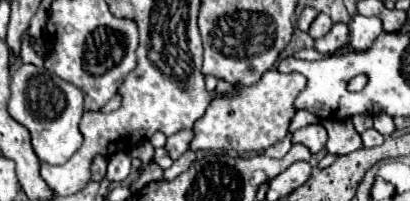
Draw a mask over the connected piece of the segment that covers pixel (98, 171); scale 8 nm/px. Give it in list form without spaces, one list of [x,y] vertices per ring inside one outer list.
[[[95,156],[91,162],[91,180],[101,182],[105,178],[105,170],[107,170],[107,158],[105,156]]]

